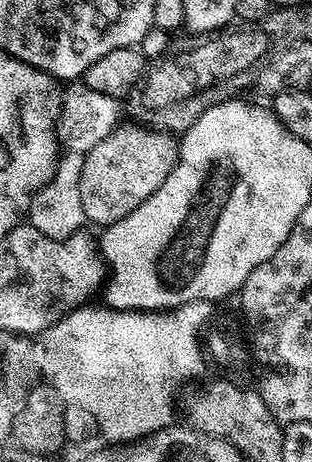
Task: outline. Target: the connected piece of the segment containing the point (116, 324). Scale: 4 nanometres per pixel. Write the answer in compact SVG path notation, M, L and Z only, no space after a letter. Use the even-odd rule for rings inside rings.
M190 302L187 306L165 312L90 309L72 310L65 318L42 331L40 370L45 381L53 386L63 403L92 412L98 425L98 434L106 437L107 443L129 444L145 438L147 434L166 429L175 421L174 393L189 378L198 378L202 374L204 350L200 345L200 335L211 321L211 303Z

